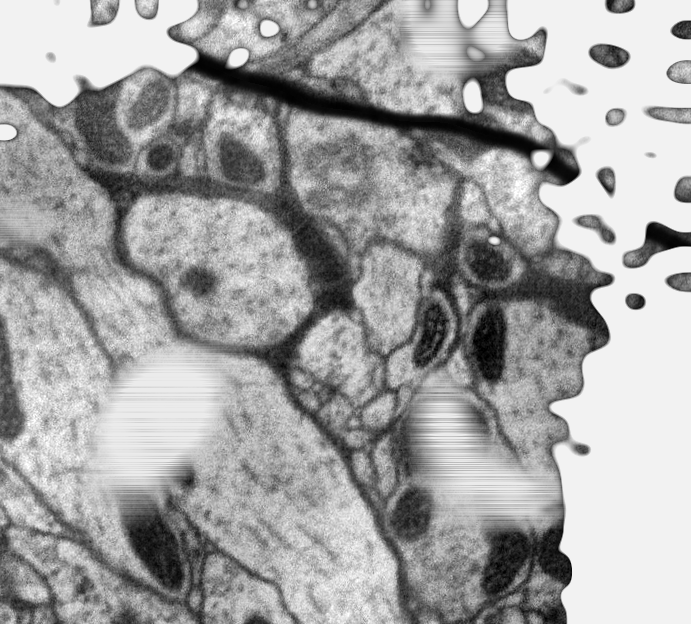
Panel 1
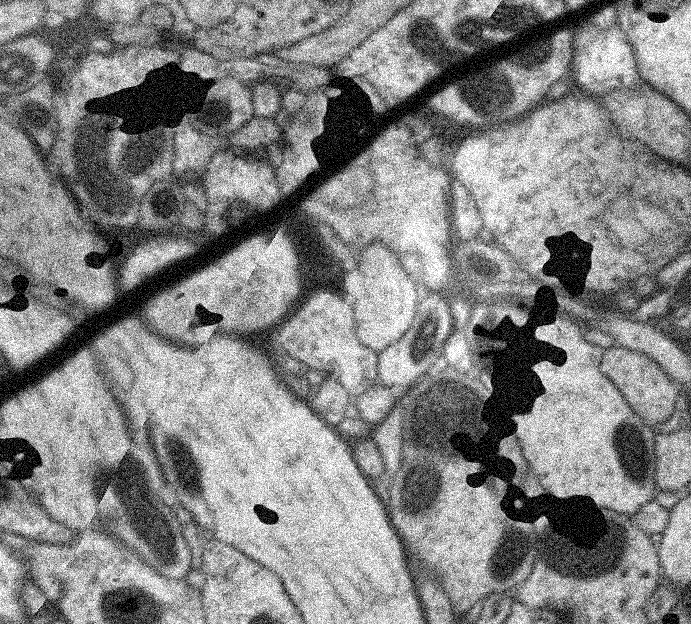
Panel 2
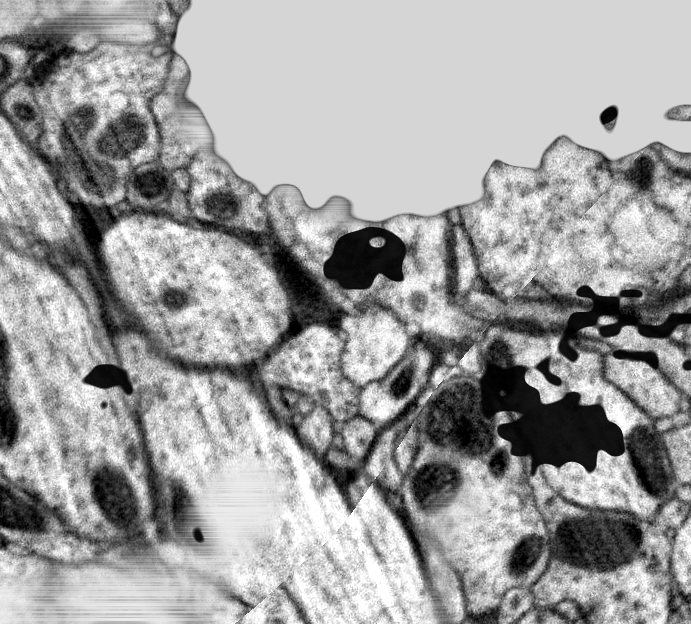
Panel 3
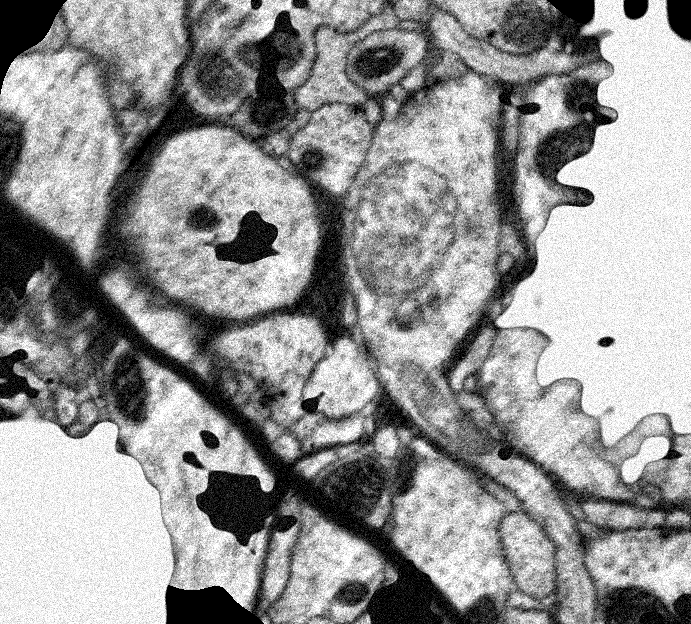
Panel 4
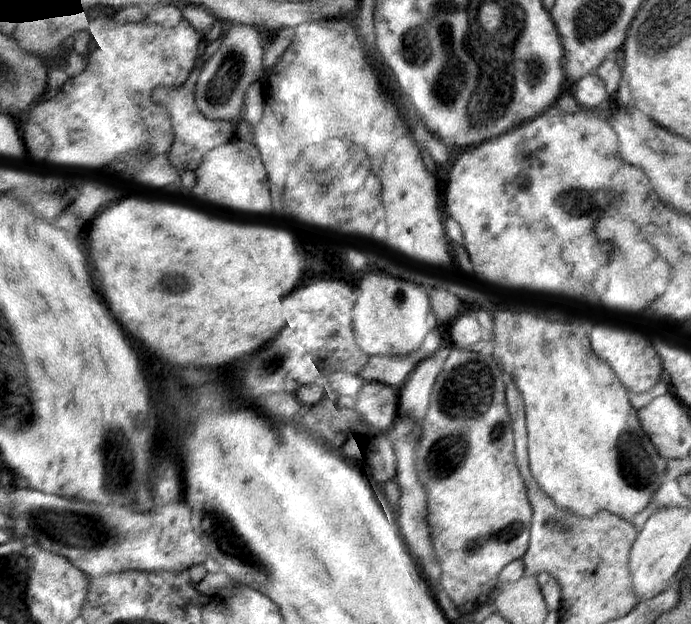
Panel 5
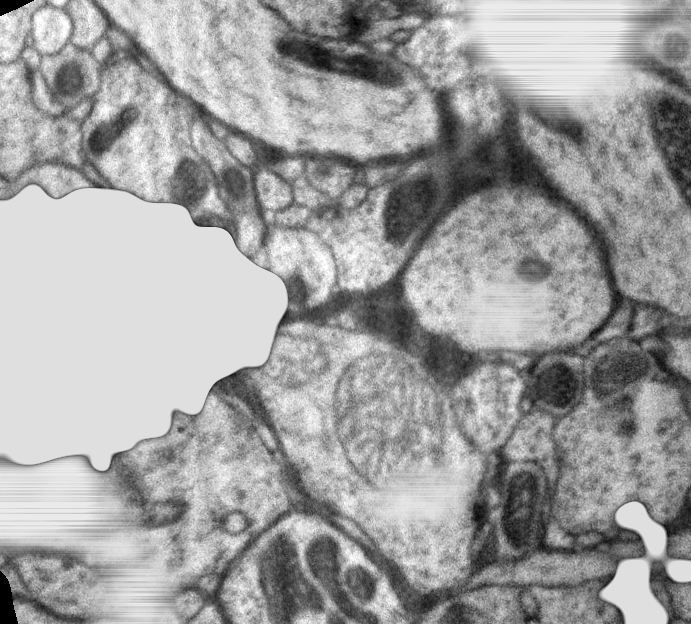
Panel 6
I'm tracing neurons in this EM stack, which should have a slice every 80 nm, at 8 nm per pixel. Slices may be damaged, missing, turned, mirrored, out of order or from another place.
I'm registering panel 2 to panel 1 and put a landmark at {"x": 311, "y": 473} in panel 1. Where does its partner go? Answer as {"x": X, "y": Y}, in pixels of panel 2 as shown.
{"x": 309, "y": 459}

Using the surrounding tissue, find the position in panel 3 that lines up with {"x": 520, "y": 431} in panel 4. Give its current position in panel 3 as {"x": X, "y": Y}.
{"x": 563, "y": 284}

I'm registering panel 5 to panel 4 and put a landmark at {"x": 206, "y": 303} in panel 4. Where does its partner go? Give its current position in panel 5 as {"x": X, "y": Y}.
{"x": 232, "y": 350}

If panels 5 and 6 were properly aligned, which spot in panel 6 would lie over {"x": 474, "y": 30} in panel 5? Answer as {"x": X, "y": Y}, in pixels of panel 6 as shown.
{"x": 315, "y": 611}

